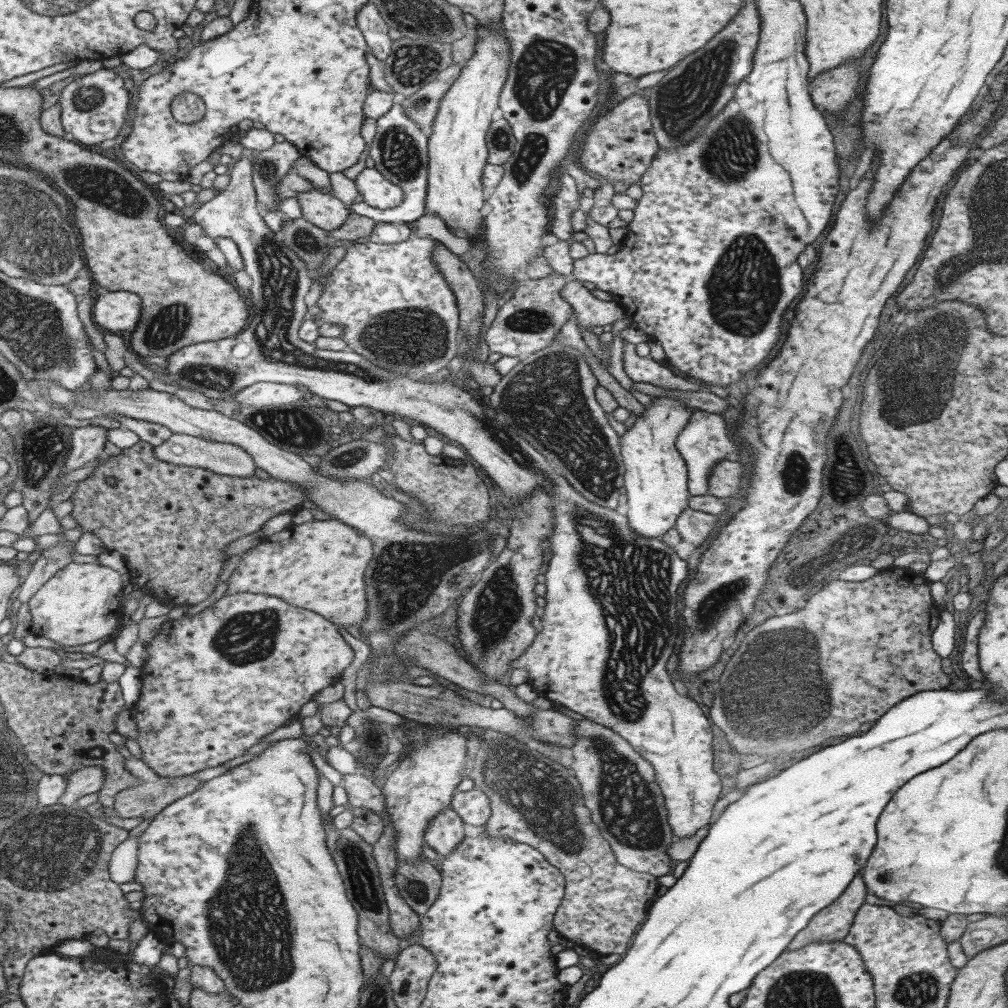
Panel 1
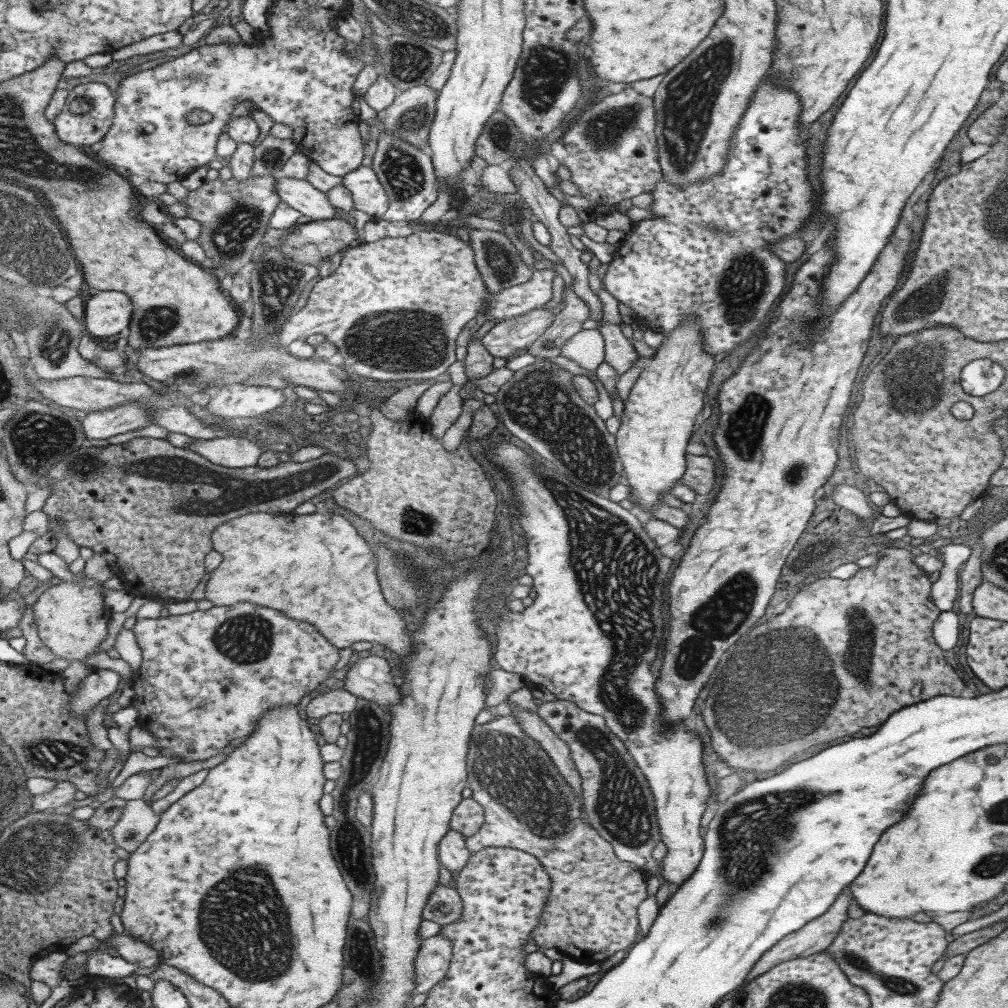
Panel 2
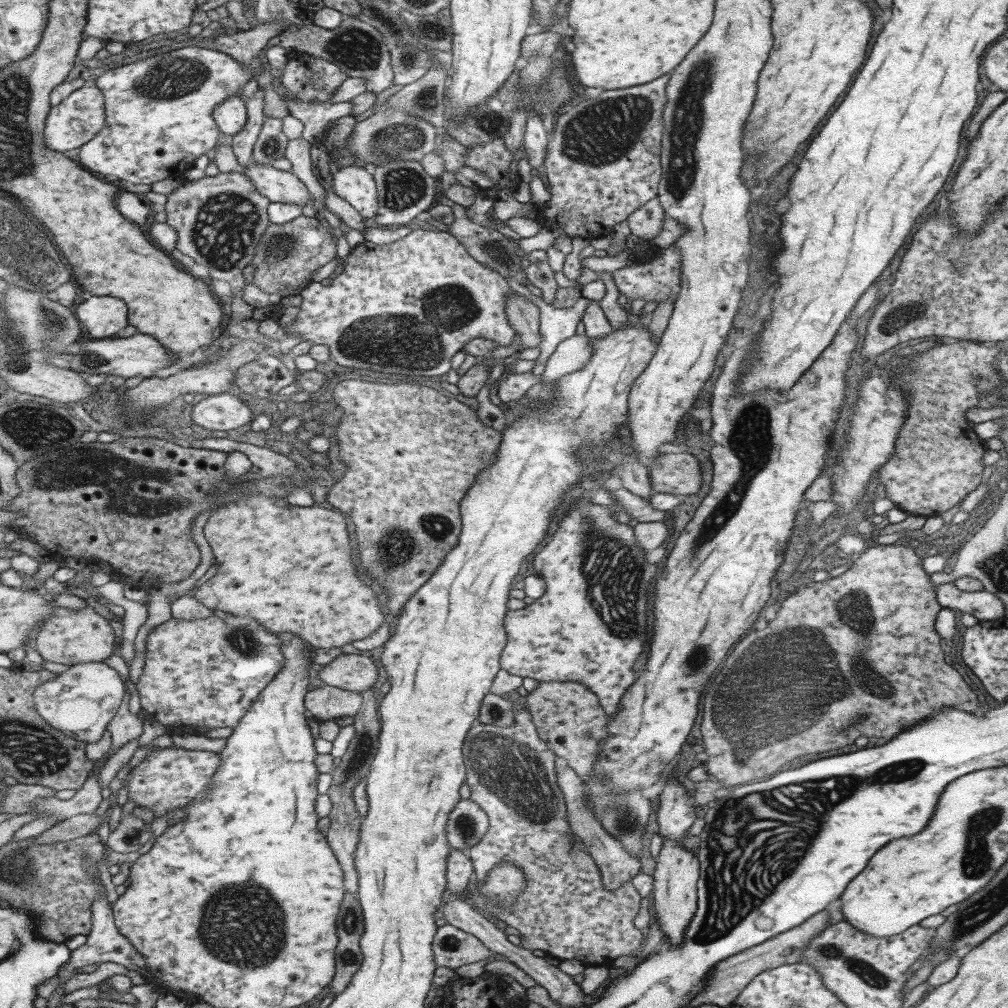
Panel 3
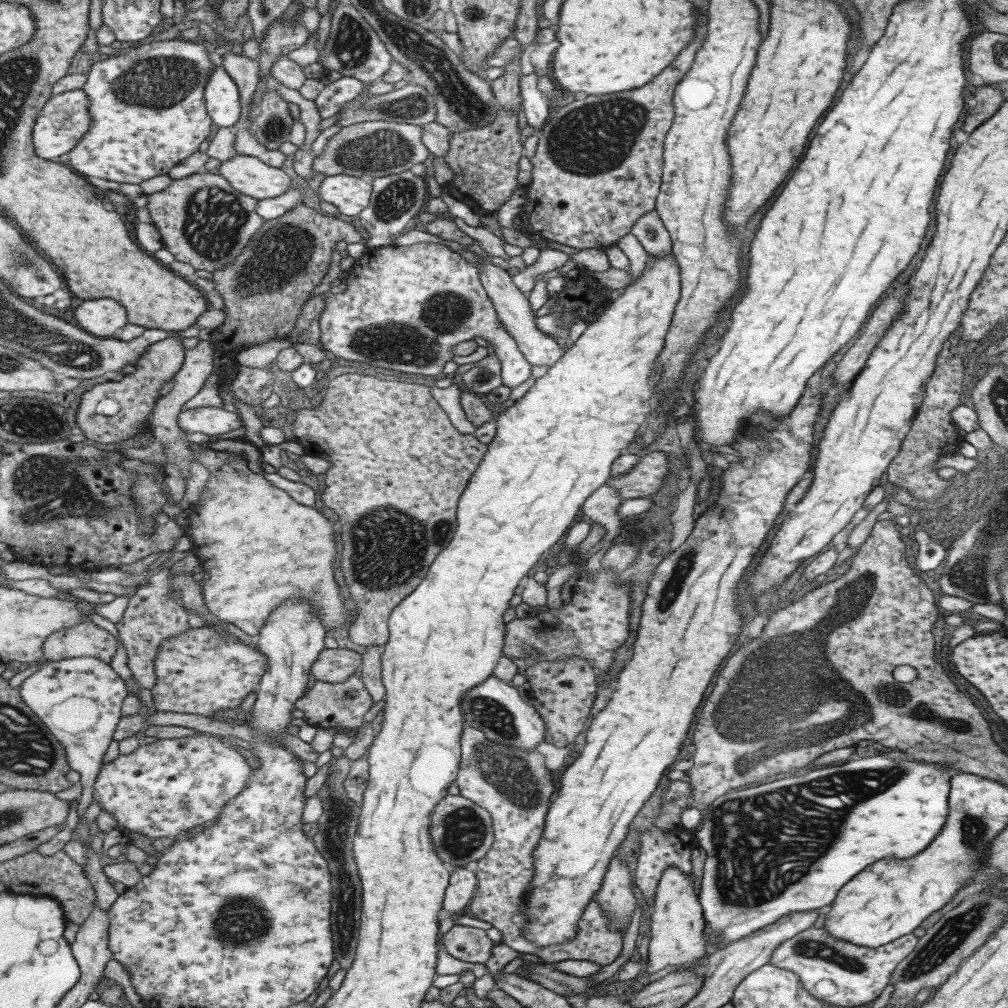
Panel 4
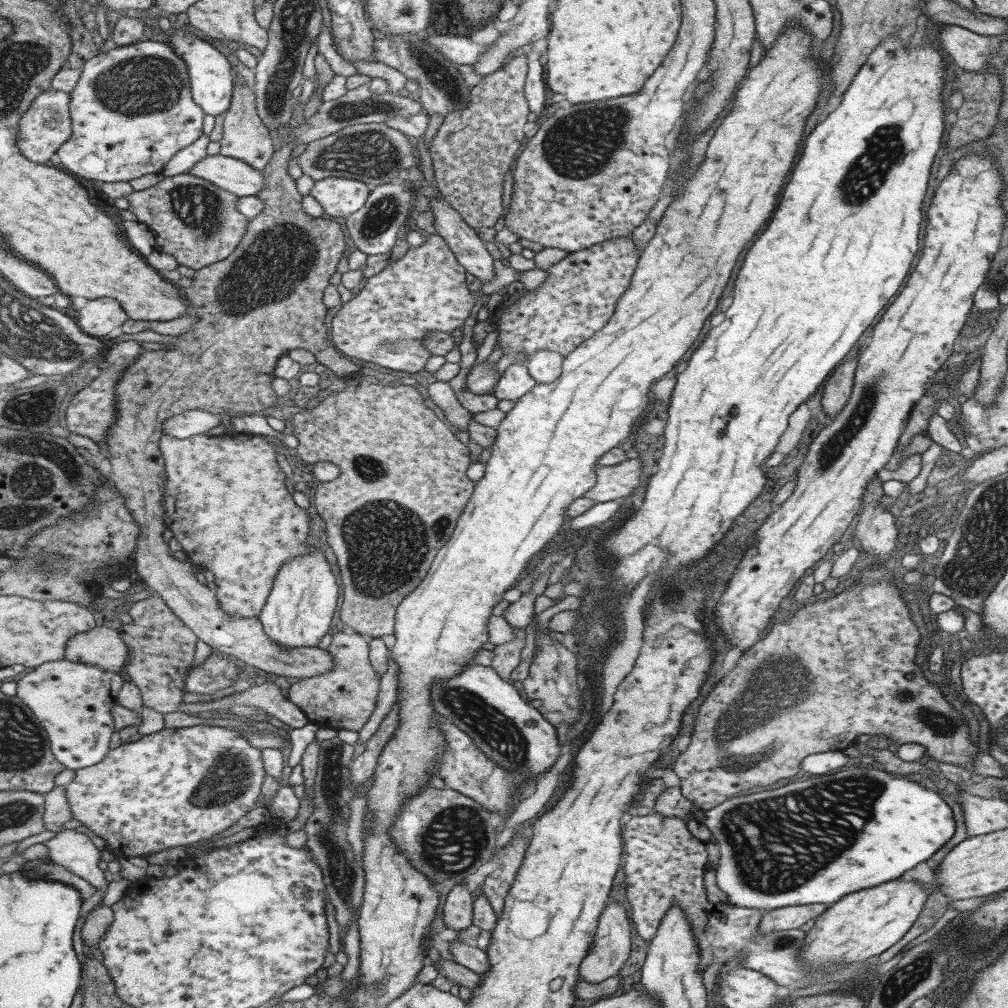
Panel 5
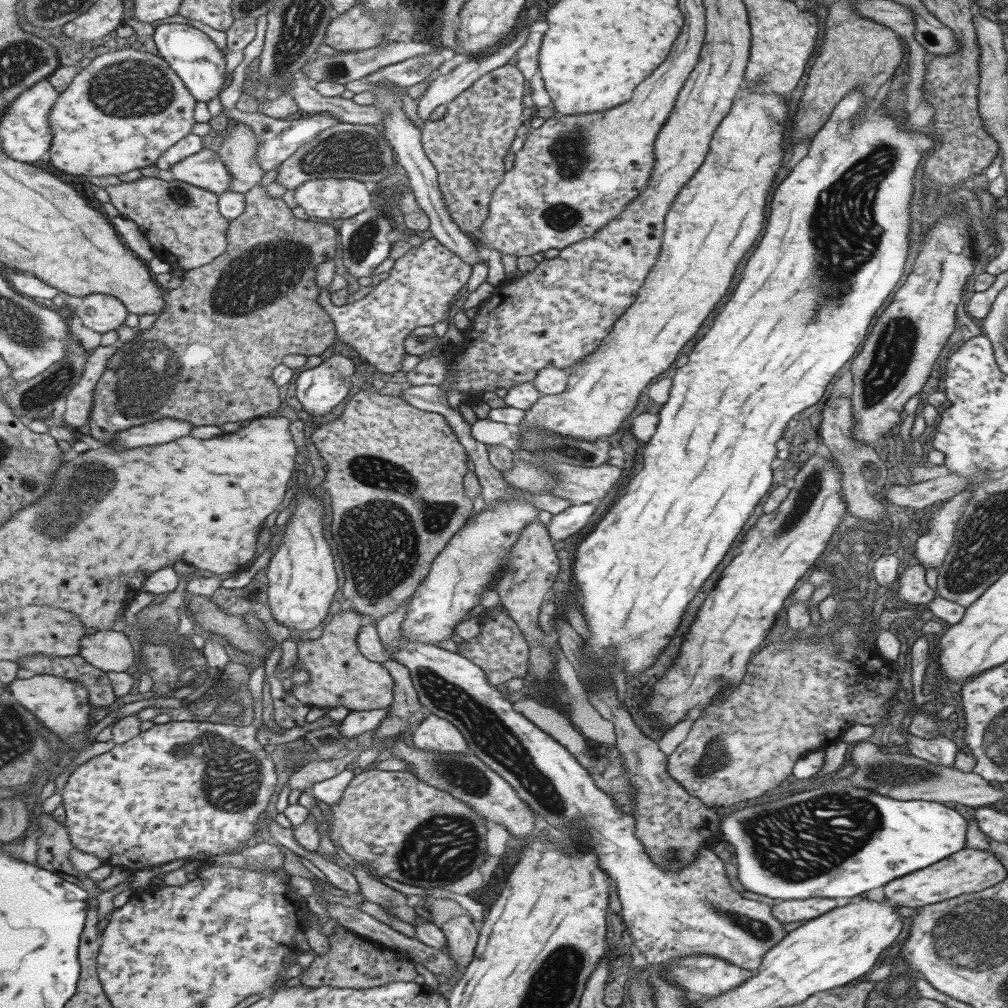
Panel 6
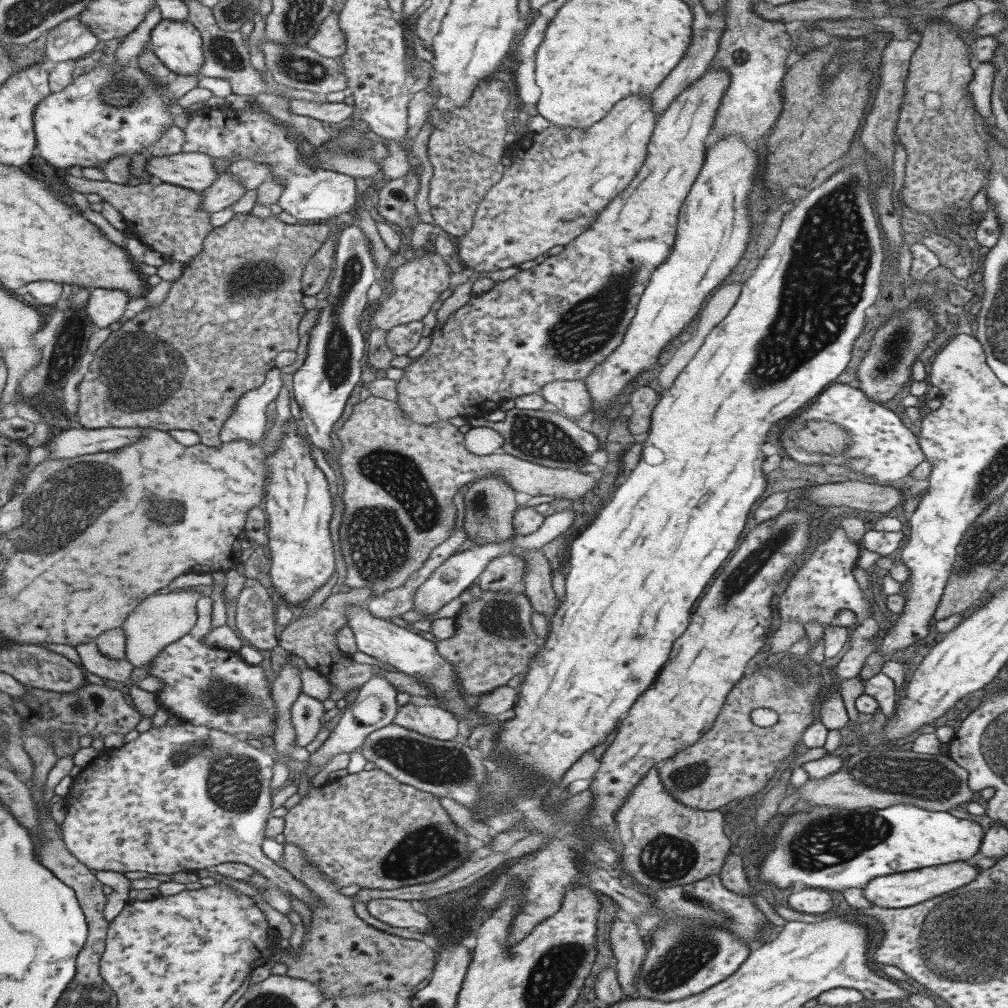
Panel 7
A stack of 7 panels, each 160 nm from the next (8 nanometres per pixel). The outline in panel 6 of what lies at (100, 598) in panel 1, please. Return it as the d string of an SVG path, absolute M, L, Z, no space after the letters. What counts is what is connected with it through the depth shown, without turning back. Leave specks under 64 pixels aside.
M96 631L79 640L78 654L103 672L131 671L137 663L137 651L126 632Z

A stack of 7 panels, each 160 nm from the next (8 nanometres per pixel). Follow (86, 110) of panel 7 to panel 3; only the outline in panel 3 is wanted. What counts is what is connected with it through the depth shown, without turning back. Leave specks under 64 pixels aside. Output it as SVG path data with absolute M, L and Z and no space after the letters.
M186 43L182 47L170 50L168 53L159 53L155 56L150 56L144 59L139 59L129 64L121 65L116 68L105 68L101 71L94 73L90 83L93 84L103 95L103 111L105 111L105 124L103 128L99 129L89 142L85 142L83 146L79 148L79 154L76 154L75 161L95 176L101 178L105 176L115 176L118 180L124 180L124 182L133 182L139 184L153 184L158 180L163 180L167 177L181 179L181 174L189 168L189 166L195 161L200 155L205 155L211 150L217 141L217 134L220 130L213 121L213 110L217 108L227 98L227 96L233 96L233 94L239 94L244 84L249 82L253 78L253 72L251 68L257 72L260 64L254 59L254 62L250 66L244 66L236 60L233 60L230 56L223 54L217 50L206 49L204 47L195 47L193 43Z

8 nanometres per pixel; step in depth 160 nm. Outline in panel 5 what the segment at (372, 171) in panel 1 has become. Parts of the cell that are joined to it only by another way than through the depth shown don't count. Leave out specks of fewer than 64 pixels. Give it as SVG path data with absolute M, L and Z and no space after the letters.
M322 178L313 181L309 190L327 217L349 217L354 214L368 197L364 182L348 178Z

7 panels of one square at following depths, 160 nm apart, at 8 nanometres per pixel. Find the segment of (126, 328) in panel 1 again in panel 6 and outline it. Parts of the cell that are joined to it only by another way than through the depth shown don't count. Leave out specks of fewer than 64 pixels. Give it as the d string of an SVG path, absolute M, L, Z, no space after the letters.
M88 294L81 297L81 304L74 312L85 328L99 334L115 330L123 323L127 314L123 303L108 294Z

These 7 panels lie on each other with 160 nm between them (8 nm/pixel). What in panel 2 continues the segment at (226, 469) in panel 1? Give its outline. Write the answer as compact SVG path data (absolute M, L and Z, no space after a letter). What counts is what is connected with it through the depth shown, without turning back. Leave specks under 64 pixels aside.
M223 437L211 440L191 439L184 449L195 451L213 465L225 469L240 469L256 466L262 448L243 437Z

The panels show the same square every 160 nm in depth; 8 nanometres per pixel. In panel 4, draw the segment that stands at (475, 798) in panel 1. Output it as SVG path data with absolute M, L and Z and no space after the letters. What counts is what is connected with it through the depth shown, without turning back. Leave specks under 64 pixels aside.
M447 794L437 802L428 816L430 816L428 826L429 839L431 839L430 845L434 848L438 859L443 864L447 864L449 869L455 866L465 868L469 862L479 861L493 843L492 820L489 813L483 807L477 806L474 802L467 800L467 798Z

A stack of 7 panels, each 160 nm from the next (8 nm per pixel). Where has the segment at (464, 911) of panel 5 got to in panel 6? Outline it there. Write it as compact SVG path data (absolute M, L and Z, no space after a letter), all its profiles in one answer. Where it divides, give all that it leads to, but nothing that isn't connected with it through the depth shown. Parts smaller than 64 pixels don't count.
M454 916L440 926L445 937L444 952L458 968L466 967L473 958L474 948L478 937L475 922L465 916Z

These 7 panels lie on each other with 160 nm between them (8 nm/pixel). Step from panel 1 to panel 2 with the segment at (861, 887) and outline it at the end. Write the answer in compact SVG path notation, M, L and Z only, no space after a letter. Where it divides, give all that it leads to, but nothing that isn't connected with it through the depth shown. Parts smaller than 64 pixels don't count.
M841 894L831 906L823 913L821 916L806 922L799 930L791 932L779 939L770 949L767 949L765 953L759 957L755 964L753 964L752 969L745 975L743 979L743 986L745 983L753 980L756 976L767 972L770 968L777 966L781 962L791 960L793 958L803 958L804 956L809 956L810 954L815 954L817 952L822 952L831 944L832 938L837 934L840 924L847 919L847 906L851 902L850 896L845 896Z

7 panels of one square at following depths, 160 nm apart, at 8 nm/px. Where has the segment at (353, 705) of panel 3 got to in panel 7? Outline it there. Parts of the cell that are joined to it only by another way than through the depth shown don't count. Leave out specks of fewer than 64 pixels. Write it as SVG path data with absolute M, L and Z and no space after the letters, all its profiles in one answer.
M355 588L349 592L329 595L328 598L315 610L292 622L290 621L286 628L281 632L279 644L281 648L290 654L296 654L302 658L311 669L315 669L322 677L325 677L330 684L330 697L327 700L337 701L343 699L348 692L353 692L353 688L359 688L366 683L373 675L383 675L387 682L395 687L395 692L404 692L409 696L433 697L433 694L427 692L428 688L415 677L402 672L383 671L376 666L369 664L360 664L350 661L345 653L341 652L335 642L335 632L339 628L347 627L347 618L344 616L344 610L349 606L361 606L367 608L366 603L371 590L369 588Z

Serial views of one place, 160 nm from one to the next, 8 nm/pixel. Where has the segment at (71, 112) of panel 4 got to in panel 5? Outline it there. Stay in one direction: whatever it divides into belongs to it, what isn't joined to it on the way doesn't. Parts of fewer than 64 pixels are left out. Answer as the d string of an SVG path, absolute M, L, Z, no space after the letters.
M48 89L39 94L29 110L23 115L17 132L19 151L30 162L43 164L53 152L67 142L71 136L71 96L59 90Z

